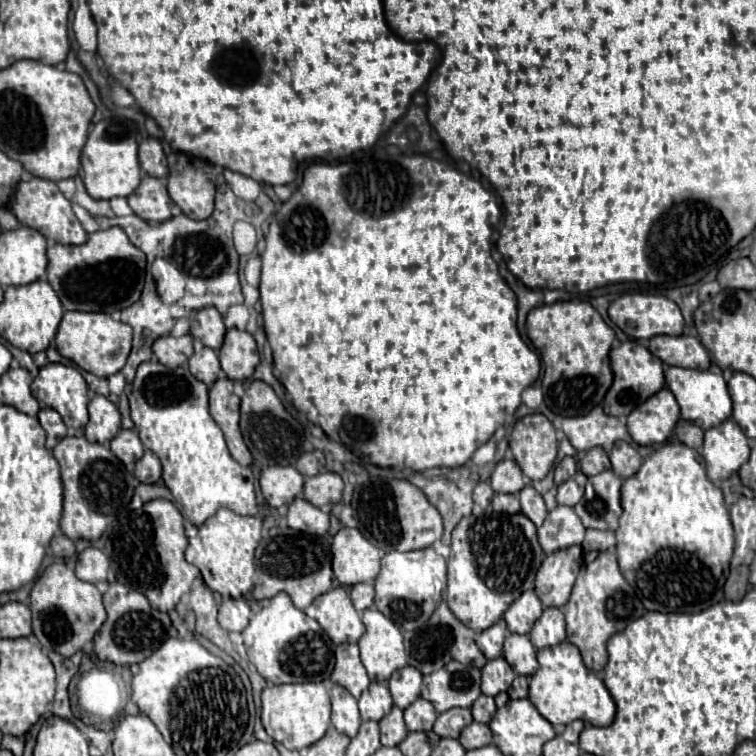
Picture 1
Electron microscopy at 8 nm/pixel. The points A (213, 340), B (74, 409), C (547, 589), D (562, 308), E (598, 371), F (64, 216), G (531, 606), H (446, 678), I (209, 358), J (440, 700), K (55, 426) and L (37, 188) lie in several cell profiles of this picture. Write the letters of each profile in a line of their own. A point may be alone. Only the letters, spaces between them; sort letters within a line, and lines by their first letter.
A
B
C
D E
F L
G
H J
I
K

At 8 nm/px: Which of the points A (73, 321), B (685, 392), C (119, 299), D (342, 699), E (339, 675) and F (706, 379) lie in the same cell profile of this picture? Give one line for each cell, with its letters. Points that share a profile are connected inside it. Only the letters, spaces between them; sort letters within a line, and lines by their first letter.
A
B F
C
D
E

